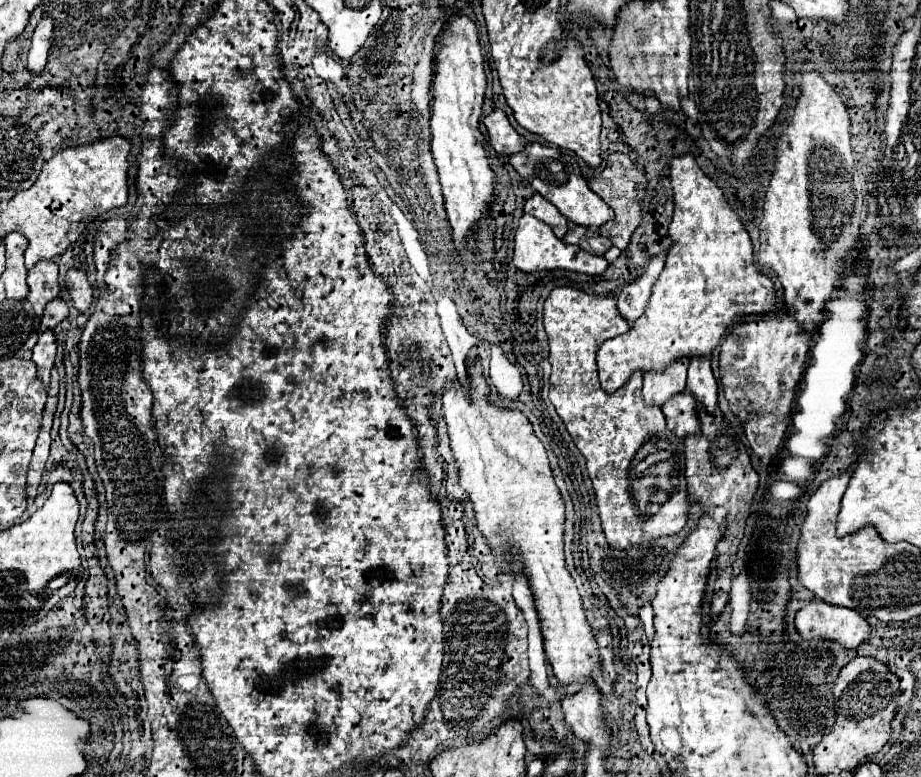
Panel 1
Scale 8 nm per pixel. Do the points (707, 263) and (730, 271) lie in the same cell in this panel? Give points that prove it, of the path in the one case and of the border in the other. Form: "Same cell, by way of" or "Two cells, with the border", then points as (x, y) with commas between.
Same cell, by way of (720, 260)

